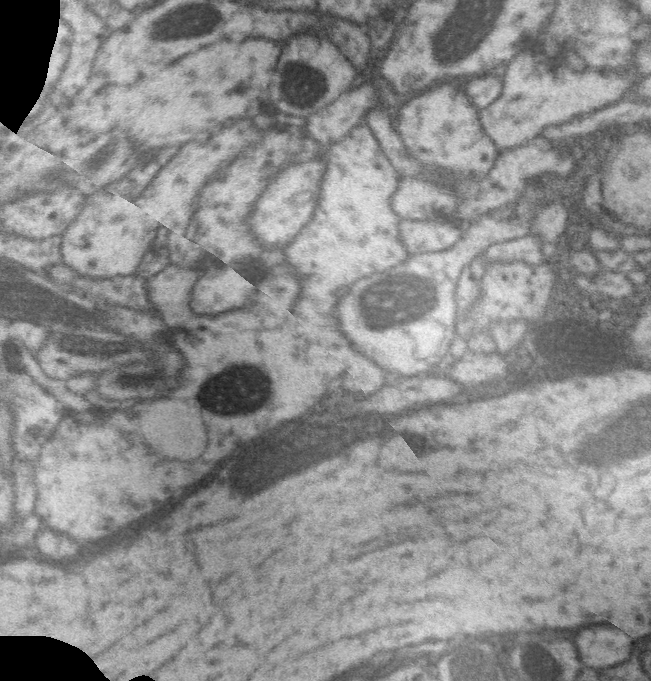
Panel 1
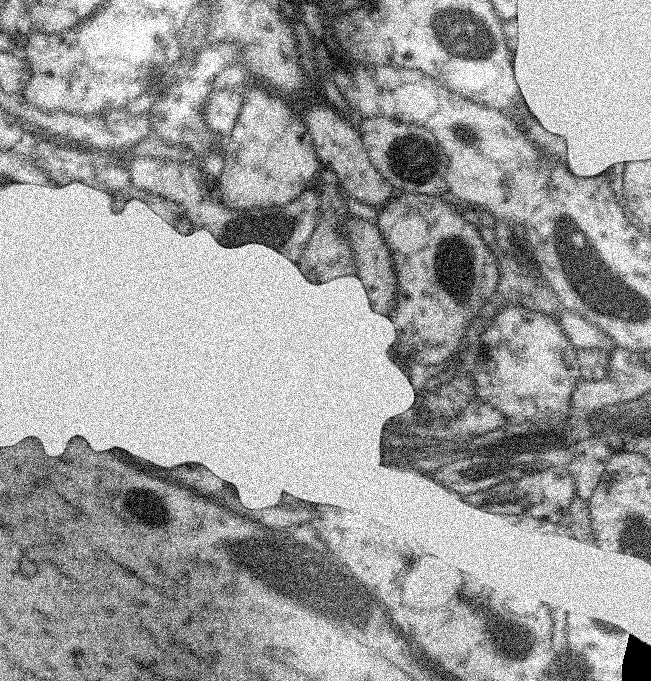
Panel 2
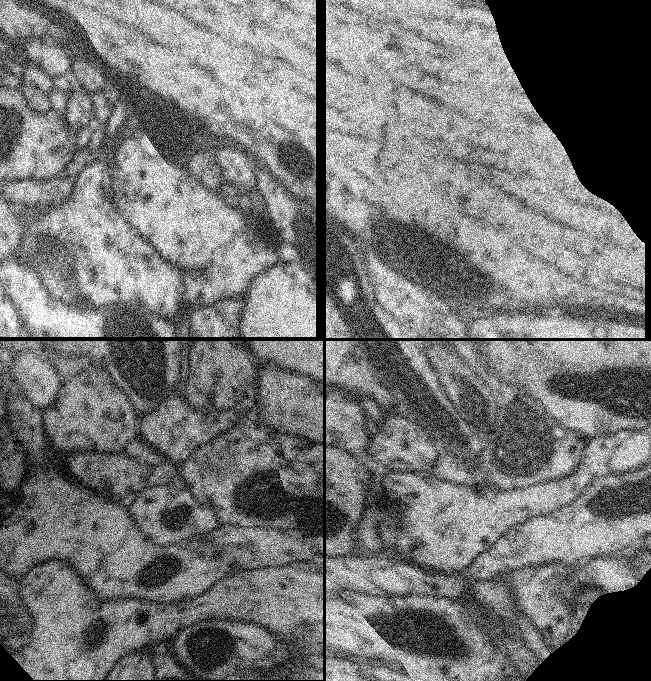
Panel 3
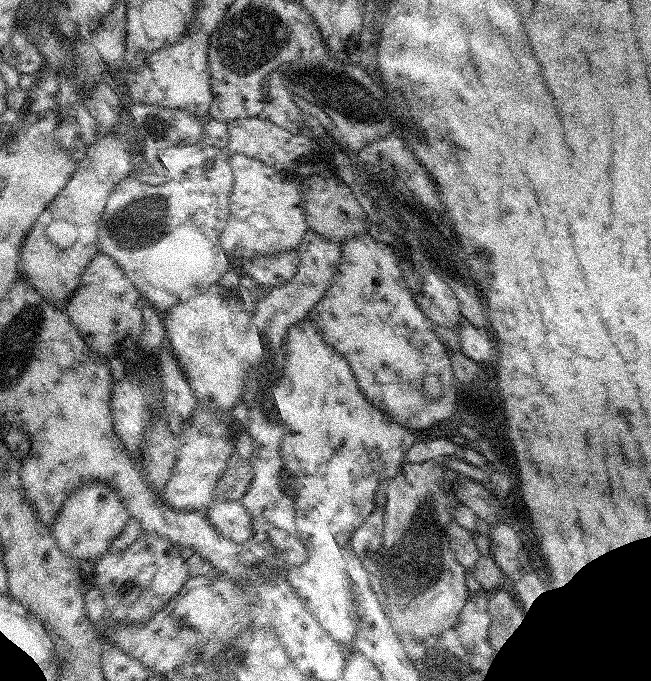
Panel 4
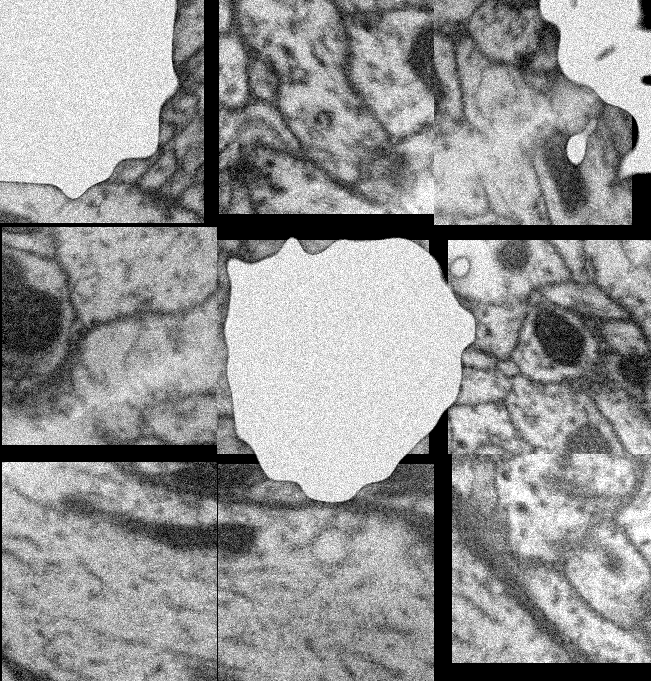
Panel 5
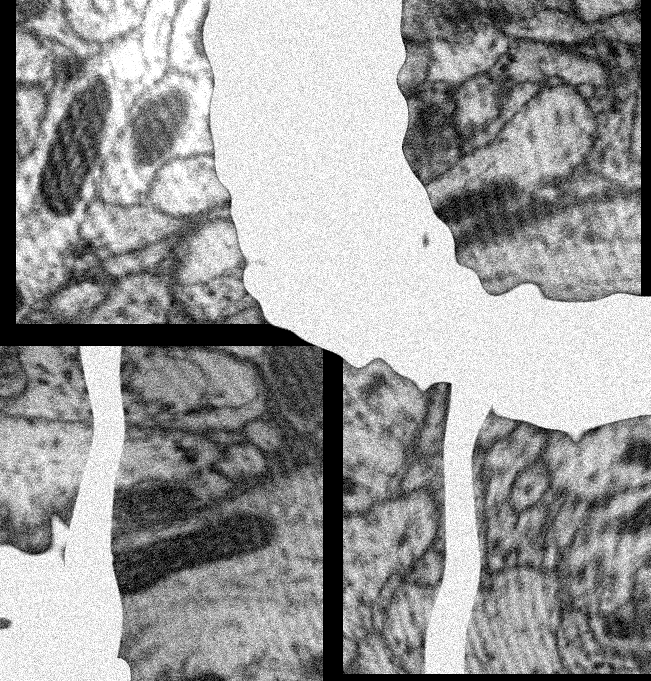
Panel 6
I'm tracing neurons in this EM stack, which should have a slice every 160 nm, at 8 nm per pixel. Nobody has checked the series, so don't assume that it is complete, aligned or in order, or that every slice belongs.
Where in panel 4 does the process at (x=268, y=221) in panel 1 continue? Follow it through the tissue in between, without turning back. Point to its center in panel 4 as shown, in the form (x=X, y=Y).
(x=215, y=343)

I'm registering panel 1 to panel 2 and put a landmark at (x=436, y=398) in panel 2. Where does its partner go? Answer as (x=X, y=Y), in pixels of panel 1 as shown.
(x=190, y=277)

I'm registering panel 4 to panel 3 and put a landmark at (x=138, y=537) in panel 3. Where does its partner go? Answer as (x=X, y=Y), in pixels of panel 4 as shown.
(x=73, y=344)

